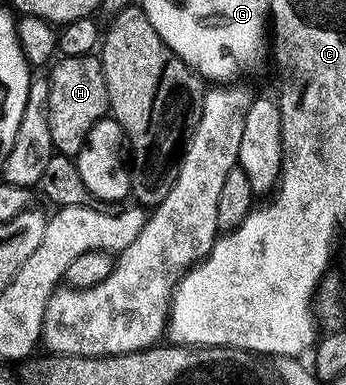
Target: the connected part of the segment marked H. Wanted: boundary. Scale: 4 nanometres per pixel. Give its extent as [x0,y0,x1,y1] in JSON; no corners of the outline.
[46,54,109,158]

